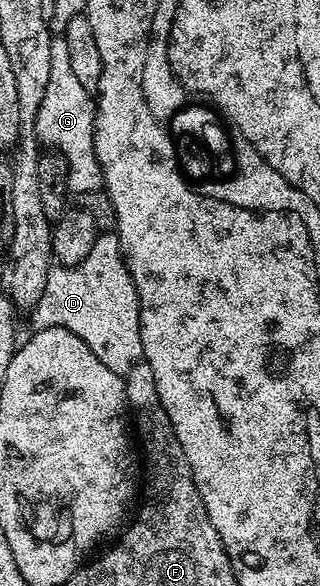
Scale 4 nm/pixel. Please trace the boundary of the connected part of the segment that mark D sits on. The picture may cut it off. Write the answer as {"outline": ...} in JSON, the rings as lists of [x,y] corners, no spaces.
{"outline":[[[103,232],[92,246],[92,254],[71,268],[51,267],[44,294],[32,310],[35,329],[66,328],[76,334],[108,366],[124,374],[143,359],[140,338],[140,306],[117,235]]]}

